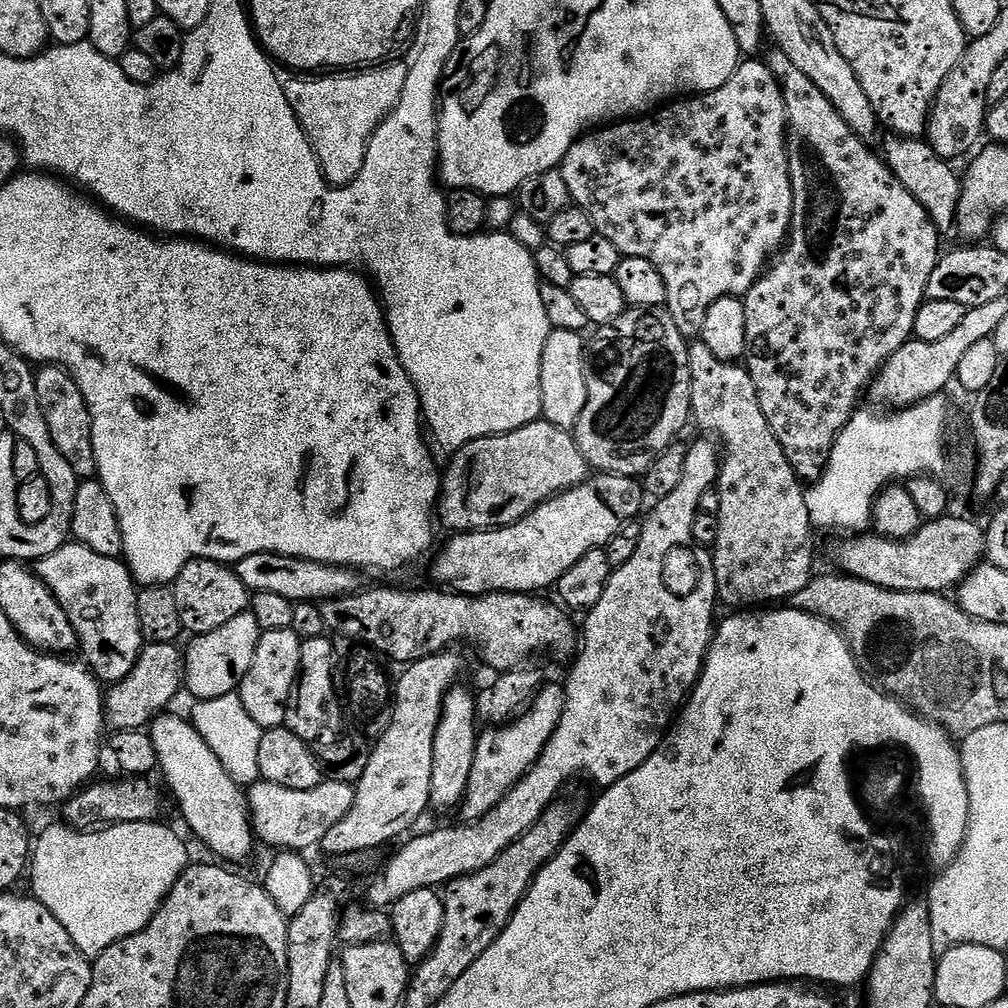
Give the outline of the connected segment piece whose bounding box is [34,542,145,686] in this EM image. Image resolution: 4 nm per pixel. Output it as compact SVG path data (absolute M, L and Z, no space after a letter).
M69 542L54 550L54 554L35 561L34 571L58 598L62 610L66 610L66 618L70 618L70 626L74 626L76 637L80 639L79 651L84 652L83 659L92 675L108 686L122 682L122 678L134 670L134 662L138 662L140 651L145 646L138 626L138 585L132 579L132 571L128 569L127 563L114 556L94 554L94 550L86 546Z

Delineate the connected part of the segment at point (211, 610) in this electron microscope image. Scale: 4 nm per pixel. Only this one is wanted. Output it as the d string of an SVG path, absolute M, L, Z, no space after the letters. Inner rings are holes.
M192 560L176 575L171 585L178 602L178 618L182 618L184 632L193 637L210 634L218 626L226 626L230 618L249 611L250 593L236 577L235 571L227 563L218 560Z

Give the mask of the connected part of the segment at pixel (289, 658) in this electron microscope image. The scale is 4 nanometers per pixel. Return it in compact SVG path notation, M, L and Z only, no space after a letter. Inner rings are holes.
M293 628L261 631L258 650L254 650L250 670L246 670L246 678L242 678L238 695L242 698L242 706L246 706L246 714L250 714L250 718L254 718L262 730L284 727L288 699L296 689L301 658L302 640Z

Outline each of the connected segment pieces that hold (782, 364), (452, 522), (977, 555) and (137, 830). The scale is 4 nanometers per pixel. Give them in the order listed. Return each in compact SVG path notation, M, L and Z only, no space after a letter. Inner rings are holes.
M772 50L766 56L768 68L780 81L780 89L786 102L786 118L788 119L788 169L790 170L790 182L792 183L792 228L788 231L788 239L780 249L774 262L769 263L764 275L757 278L754 286L742 298L746 310L746 354L743 363L748 369L750 378L754 382L754 390L758 390L758 402L762 406L762 414L766 414L766 422L770 422L770 430L778 438L778 446L786 454L790 466L796 471L796 476L802 482L815 482L822 478L824 471L828 469L832 447L836 441L836 435L840 433L850 422L850 418L861 407L860 395L864 396L872 387L872 382L879 374L880 368L897 353L904 343L913 339L914 318L918 318L918 310L923 306L926 299L926 286L930 282L930 274L934 274L934 266L940 260L942 247L940 240L942 233L934 226L930 214L898 182L898 178L892 173L887 163L879 155L871 152L869 145L846 126L842 114L834 110L831 102L824 97L822 90L802 74L778 50Z
M543 418L513 432L478 438L451 453L449 460L448 469L442 472L438 520L452 534L510 526L560 492L577 488L590 476L575 435Z
M949 514L938 520L921 523L920 528L908 540L887 540L885 536L875 534L856 534L844 538L836 552L840 563L839 571L858 580L865 580L879 588L898 590L899 592L938 592L947 593L947 588L955 589L981 563L984 551L985 529L964 516Z
M63 822L52 824L40 837L35 837L34 847L30 853L30 876L32 872L32 888L31 895L42 902L42 906L46 906L46 910L50 910L50 914L54 914L54 918L58 918L58 922L62 922L62 926L66 926L66 934L70 934L70 938L74 942L74 946L78 946L78 950L82 950L82 954L89 958L101 956L110 946L114 946L114 942L122 942L122 938L130 938L134 934L138 934L138 930L142 930L154 918L154 914L164 904L164 900L170 894L170 890L174 886L174 882L178 882L178 878L189 867L188 852L184 849L184 840L180 836L175 836L172 832L164 832L163 823L153 822L134 822L133 824L114 824L107 828L93 830L91 832L78 832L74 828L69 828Z

